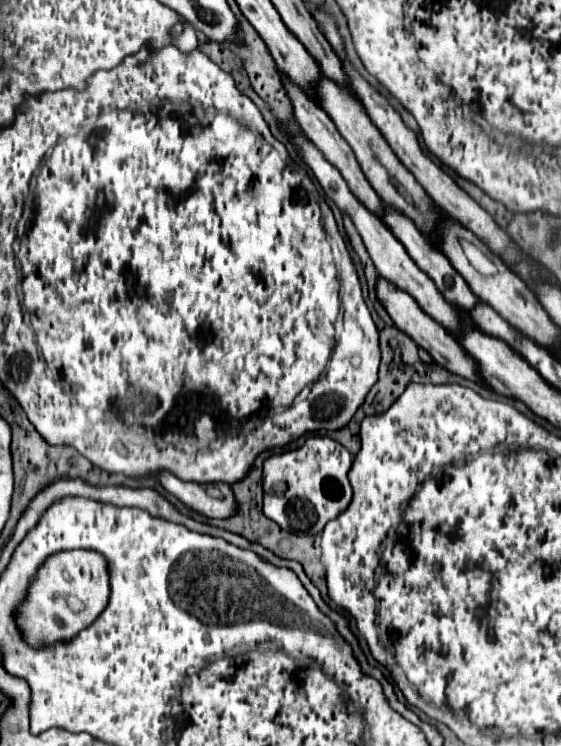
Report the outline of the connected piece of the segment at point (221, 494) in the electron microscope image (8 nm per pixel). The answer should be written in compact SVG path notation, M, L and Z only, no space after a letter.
M159 473L157 481L181 499L187 507L213 517L213 519L229 519L237 515L237 501L229 485L225 483L187 483L171 473Z

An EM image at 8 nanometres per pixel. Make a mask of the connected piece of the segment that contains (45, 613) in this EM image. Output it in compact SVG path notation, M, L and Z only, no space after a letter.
M91 549L59 551L47 557L37 569L23 603L15 609L15 625L19 627L21 639L33 649L43 649L57 641L71 641L101 615L109 603L109 595L107 561L101 553Z

